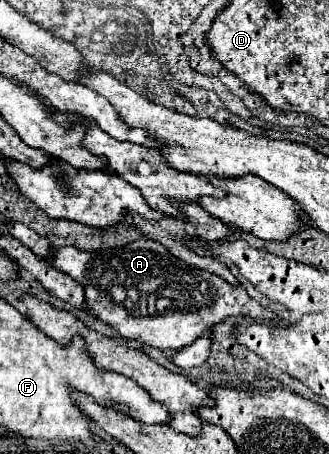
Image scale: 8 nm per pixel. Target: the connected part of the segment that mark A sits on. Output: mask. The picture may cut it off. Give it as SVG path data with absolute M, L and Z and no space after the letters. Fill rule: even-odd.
M139 238L119 250L81 252L73 246L67 246L53 252L51 264L83 284L91 314L121 332L125 340L141 346L181 350L229 316L279 320L273 310L263 308L249 298L243 286L233 288L223 278L181 262L159 242L147 238Z

